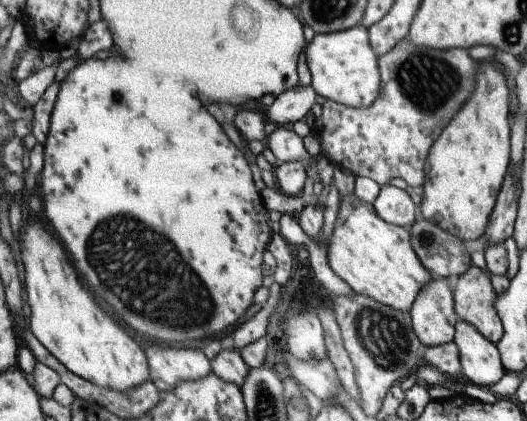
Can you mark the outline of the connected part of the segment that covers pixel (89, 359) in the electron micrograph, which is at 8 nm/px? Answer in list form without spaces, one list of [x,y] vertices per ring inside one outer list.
[[[35,214],[32,219],[22,220],[18,230],[20,260],[26,269],[25,301],[30,308],[26,326],[30,333],[72,375],[94,383],[96,387],[124,393],[142,385],[149,379],[148,362],[143,349],[140,349],[140,345],[124,331],[119,322],[114,323],[110,315],[104,315],[88,291],[82,289],[60,245],[46,231],[48,227],[36,225],[38,217],[44,221],[41,214]]]

